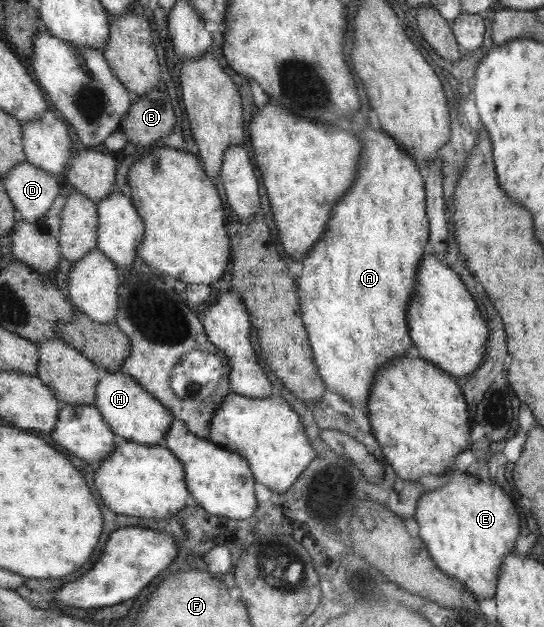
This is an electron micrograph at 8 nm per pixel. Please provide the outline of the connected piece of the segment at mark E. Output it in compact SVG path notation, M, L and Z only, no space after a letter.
M450 472L448 481L439 488L422 490L417 498L413 519L419 526L418 537L427 547L428 554L441 571L462 583L476 601L494 597L499 582L500 565L508 553L512 553L514 538L518 534L518 514L514 504L498 485L480 481L478 477L466 473Z

